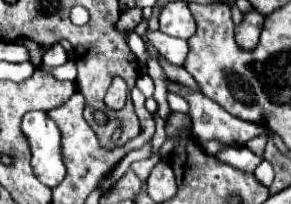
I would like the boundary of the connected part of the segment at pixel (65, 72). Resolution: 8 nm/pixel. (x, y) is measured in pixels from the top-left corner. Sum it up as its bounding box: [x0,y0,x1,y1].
[35,62,77,80]

